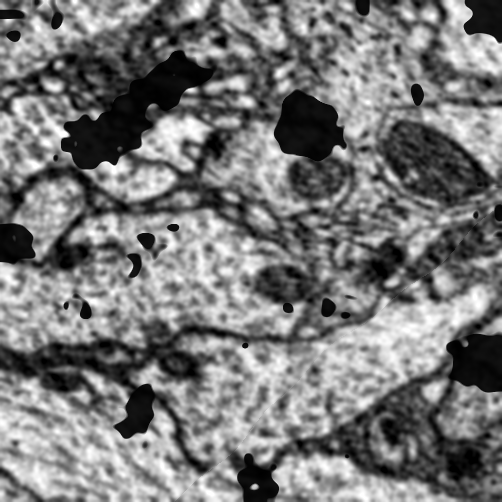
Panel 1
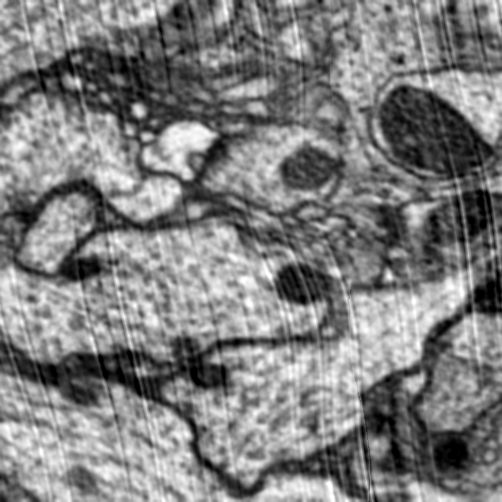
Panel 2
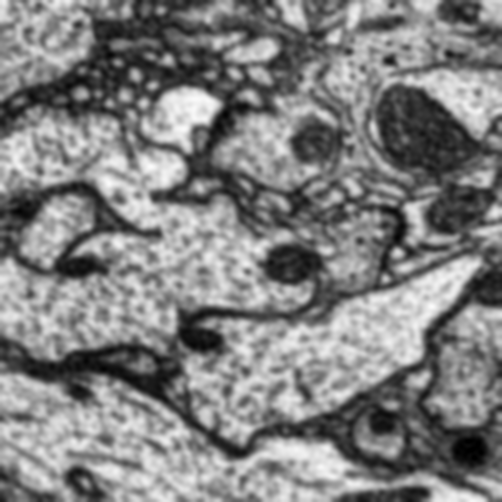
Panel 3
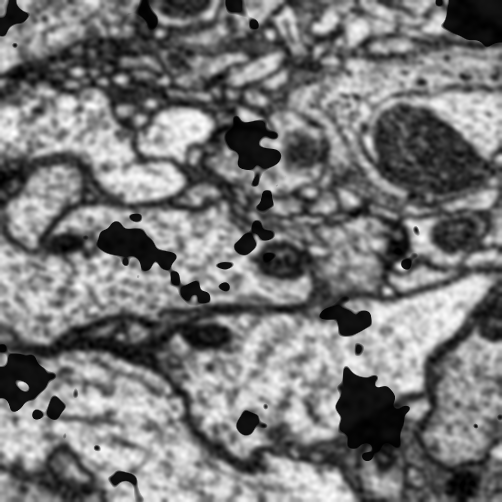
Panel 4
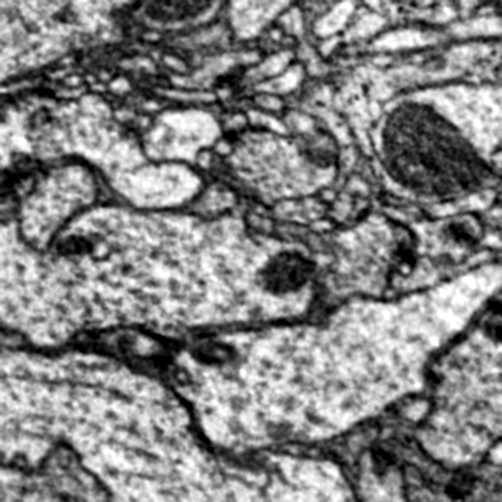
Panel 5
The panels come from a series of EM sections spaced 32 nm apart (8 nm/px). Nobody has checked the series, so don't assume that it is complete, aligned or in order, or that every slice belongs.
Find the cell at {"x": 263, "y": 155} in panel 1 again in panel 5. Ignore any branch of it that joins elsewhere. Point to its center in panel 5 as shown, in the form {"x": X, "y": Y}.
{"x": 278, "y": 168}

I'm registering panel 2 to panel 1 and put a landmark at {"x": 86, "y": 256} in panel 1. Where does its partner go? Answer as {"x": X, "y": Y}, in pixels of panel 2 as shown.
{"x": 102, "y": 270}

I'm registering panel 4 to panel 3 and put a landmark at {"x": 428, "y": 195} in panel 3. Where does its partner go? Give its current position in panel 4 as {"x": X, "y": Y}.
{"x": 430, "y": 213}

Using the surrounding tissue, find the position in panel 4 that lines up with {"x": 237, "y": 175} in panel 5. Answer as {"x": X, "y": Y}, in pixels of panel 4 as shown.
{"x": 224, "y": 173}

